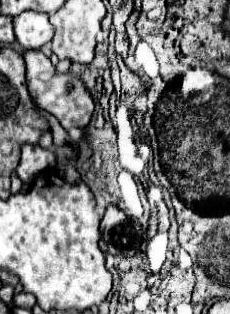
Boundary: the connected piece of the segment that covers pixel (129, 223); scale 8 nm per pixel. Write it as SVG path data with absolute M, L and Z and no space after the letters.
M110 204L100 222L100 248L104 254L136 256L144 240L144 230L138 220L128 218L118 206Z

